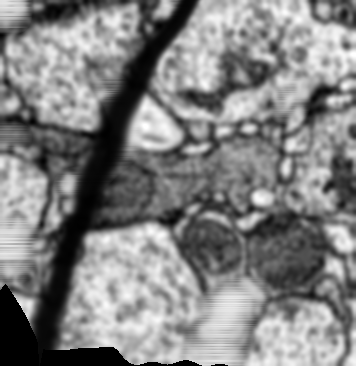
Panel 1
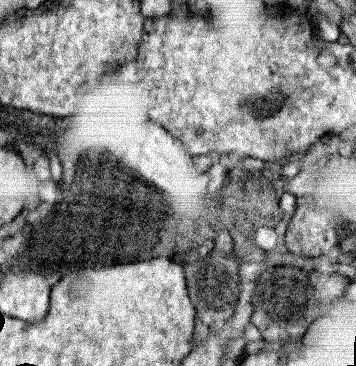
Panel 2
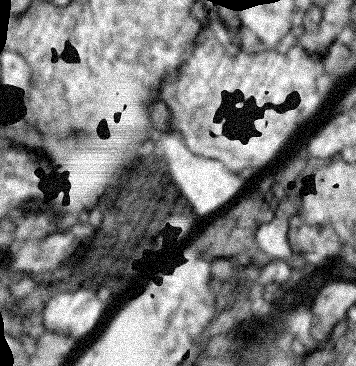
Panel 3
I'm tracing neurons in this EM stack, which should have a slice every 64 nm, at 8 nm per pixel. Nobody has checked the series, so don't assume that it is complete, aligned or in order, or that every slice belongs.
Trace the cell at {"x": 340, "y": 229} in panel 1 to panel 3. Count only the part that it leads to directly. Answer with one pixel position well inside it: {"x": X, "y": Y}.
{"x": 331, "y": 307}

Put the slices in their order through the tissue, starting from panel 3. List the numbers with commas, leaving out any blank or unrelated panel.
3, 2, 1

